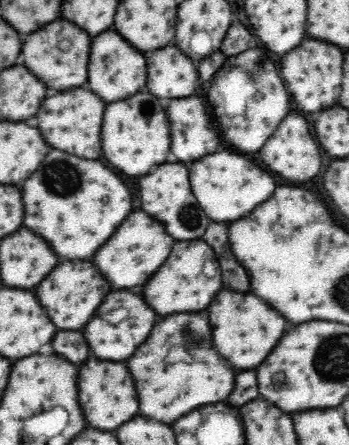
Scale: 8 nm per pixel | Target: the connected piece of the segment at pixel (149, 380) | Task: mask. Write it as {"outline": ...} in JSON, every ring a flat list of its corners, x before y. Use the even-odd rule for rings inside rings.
{"outline":[[176,312,164,316,154,326,150,338,128,360,128,368,140,394,140,412,162,422,174,422,204,404,226,400,236,386,236,370,216,350,212,326,208,318,200,312],[174,346,188,348,192,354,192,362,168,364,166,358,170,354,170,348]]}

